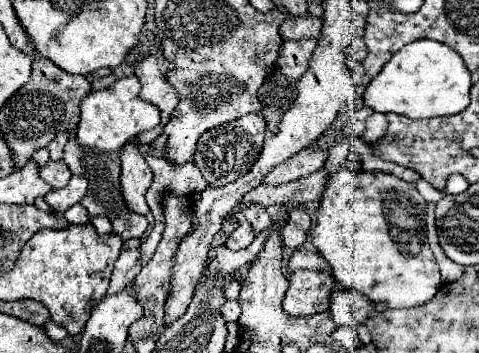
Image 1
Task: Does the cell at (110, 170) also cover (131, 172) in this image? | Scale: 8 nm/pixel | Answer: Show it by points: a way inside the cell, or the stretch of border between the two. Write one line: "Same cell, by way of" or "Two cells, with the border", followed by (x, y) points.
Two cells, with the border (119, 153), (119, 159), (121, 162), (120, 182), (122, 183), (124, 200), (126, 201), (126, 204), (130, 207), (130, 210), (132, 212)

